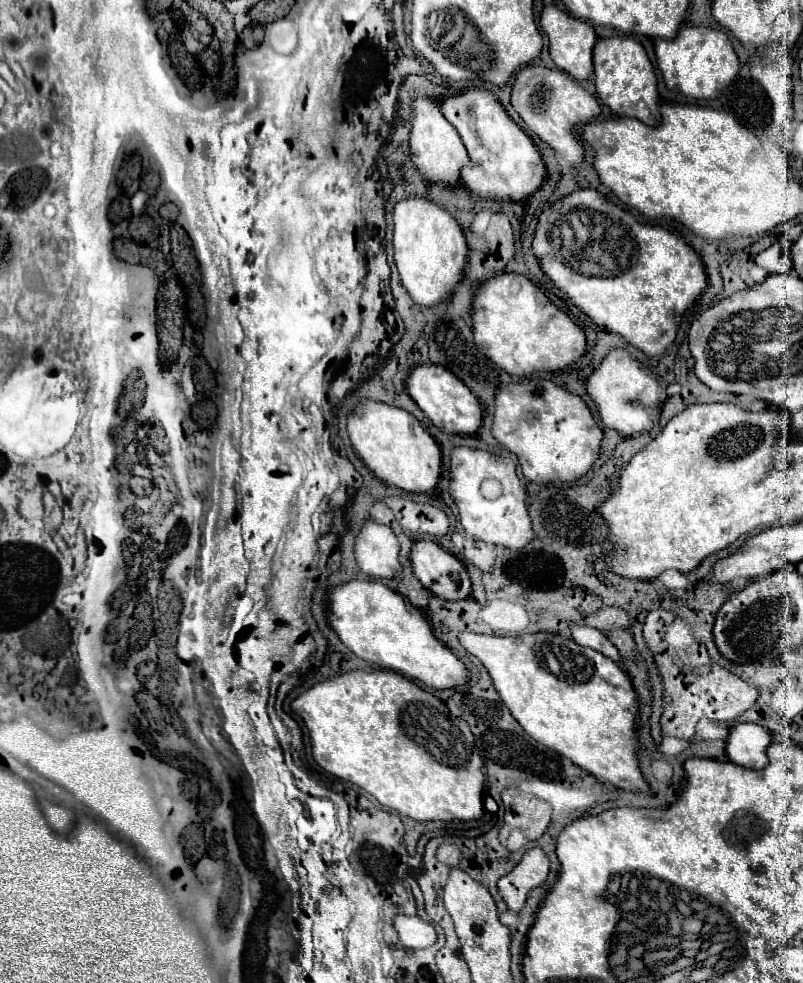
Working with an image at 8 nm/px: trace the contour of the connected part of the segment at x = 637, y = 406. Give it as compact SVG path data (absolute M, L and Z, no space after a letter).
M621 348L611 350L587 380L587 392L593 398L603 424L623 436L643 434L659 422L663 402L667 400L665 386L663 380L657 380L649 368L633 360L629 352Z

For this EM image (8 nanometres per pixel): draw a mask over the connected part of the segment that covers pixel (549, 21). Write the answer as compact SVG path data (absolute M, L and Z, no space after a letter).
M555 6L545 8L541 14L541 28L549 38L549 54L551 60L555 62L555 66L563 72L567 72L573 80L589 80L593 74L593 46L597 42L597 34L593 30L593 26L587 20L575 18L569 12L563 12Z

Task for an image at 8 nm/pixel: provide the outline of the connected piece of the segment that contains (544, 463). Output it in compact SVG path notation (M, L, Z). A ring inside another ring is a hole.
M527 380L501 386L495 396L493 436L519 458L521 472L537 484L573 482L585 476L601 456L603 430L589 406L553 384L551 380Z

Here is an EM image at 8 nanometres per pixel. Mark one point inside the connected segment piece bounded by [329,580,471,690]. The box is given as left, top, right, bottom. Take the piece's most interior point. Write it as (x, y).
(376, 624)

